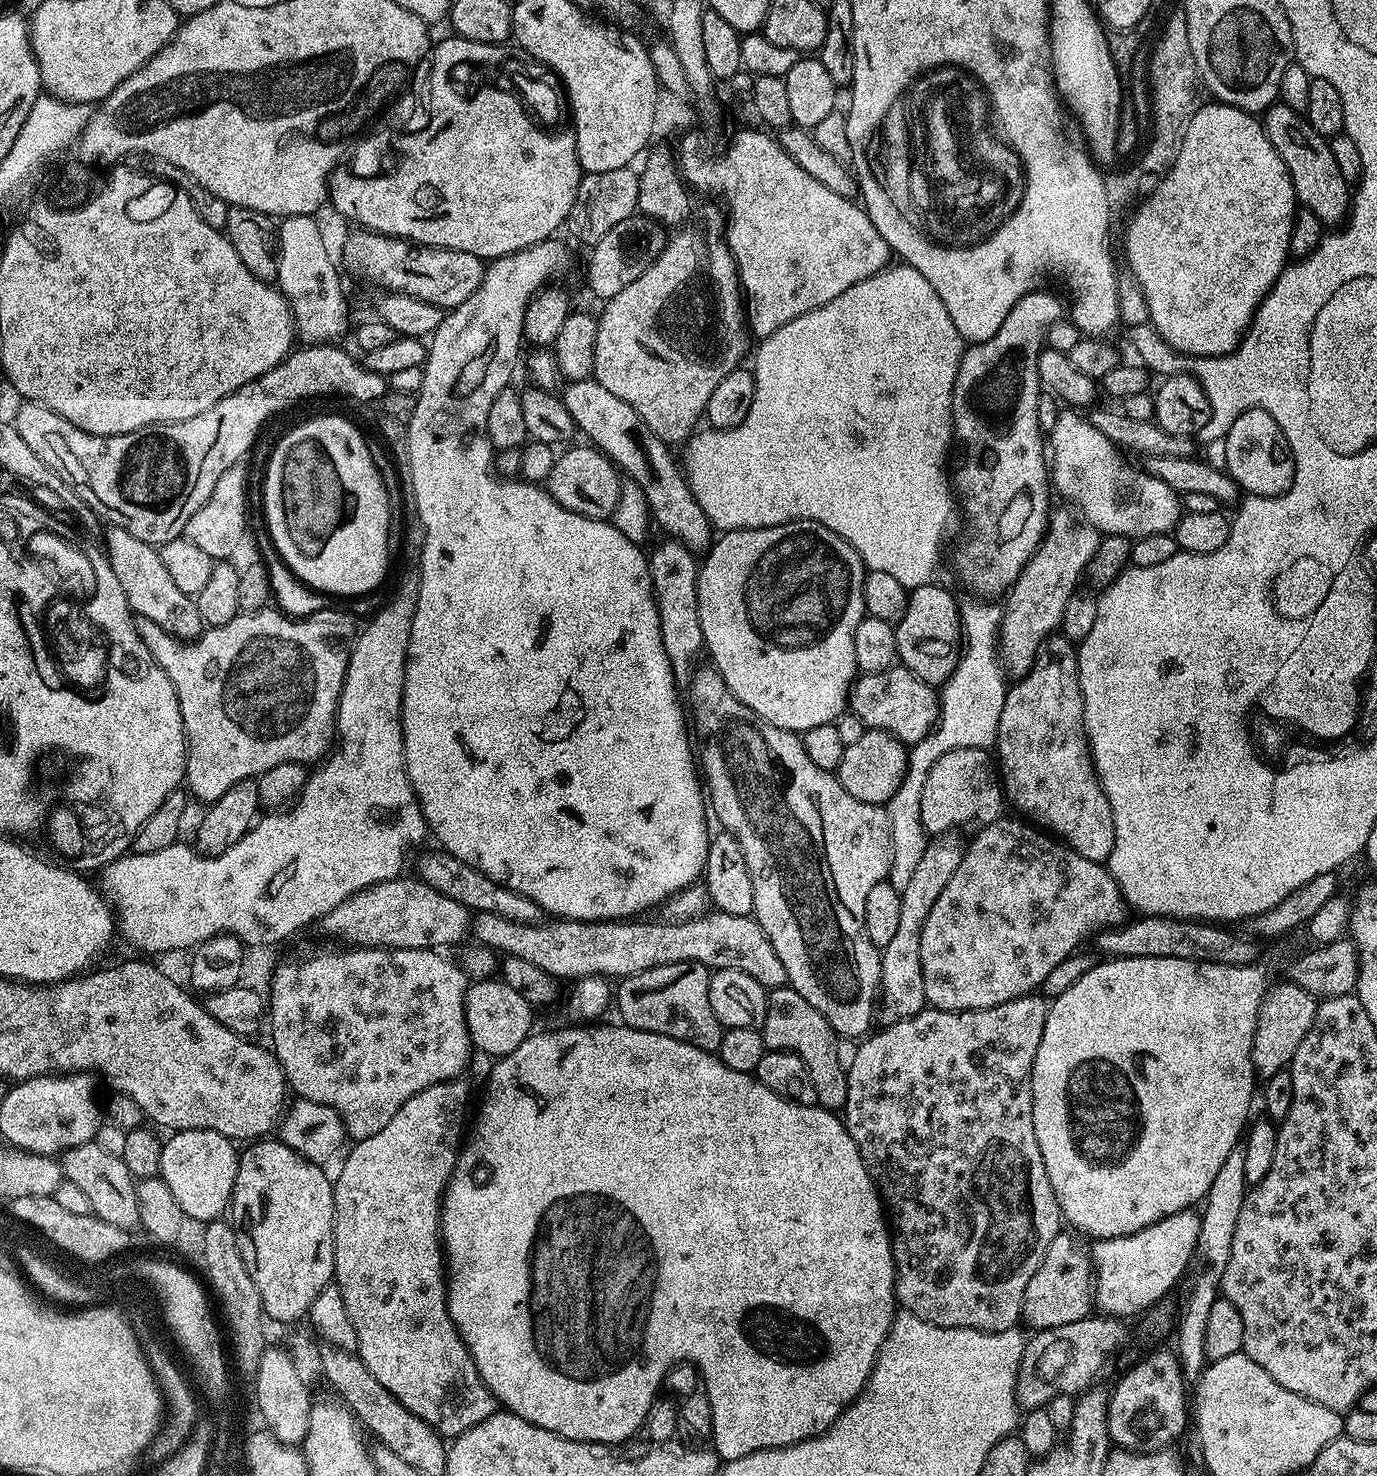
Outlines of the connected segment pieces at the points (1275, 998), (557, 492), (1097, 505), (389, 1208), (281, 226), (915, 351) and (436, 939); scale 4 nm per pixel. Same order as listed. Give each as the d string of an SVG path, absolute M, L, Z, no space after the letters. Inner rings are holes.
M1291 982L1273 983L1264 995L1262 1006L1258 1010L1258 1022L1254 1030L1254 1046L1252 1061L1257 1077L1261 1081L1269 1080L1274 1074L1285 1071L1291 1065L1298 1046L1302 1046L1302 1038L1311 1030L1316 1017L1316 997L1302 986Z
M585 445L576 446L557 457L552 471L545 480L545 489L563 509L582 514L591 520L611 521L615 517L620 497L621 469L617 468L599 448Z
M1064 410L1056 420L1056 425L1050 432L1050 484L1053 489L1060 491L1060 496L1079 515L1084 523L1096 528L1104 536L1120 535L1135 538L1149 536L1150 534L1171 533L1182 515L1182 500L1177 492L1166 482L1154 478L1146 470L1140 472L1131 468L1123 460L1121 449L1117 448L1112 441L1106 438L1092 425L1091 419L1084 420L1079 411Z
M464 1078L447 1080L414 1094L414 1098L410 1098L410 1102L406 1102L406 1106L402 1106L402 1110L398 1110L398 1114L394 1114L394 1118L390 1118L390 1122L386 1122L386 1127L378 1130L378 1134L374 1134L371 1138L365 1140L357 1140L351 1145L352 1149L350 1149L351 1147L347 1149L347 1152L349 1151L348 1157L345 1158L340 1173L334 1176L332 1186L334 1210L336 1211L336 1221L334 1222L334 1266L336 1267L336 1275L334 1284L335 1287L339 1288L342 1298L346 1302L346 1314L350 1314L350 1322L354 1322L354 1334L358 1334L356 1352L360 1361L364 1363L370 1374L374 1374L374 1378L378 1378L378 1382L382 1382L382 1386L386 1388L390 1395L396 1398L402 1406L406 1406L406 1410L410 1410L410 1414L422 1418L422 1422L429 1424L435 1432L439 1432L445 1438L461 1436L466 1430L478 1426L478 1422L490 1418L498 1408L496 1397L492 1395L492 1391L486 1387L484 1379L478 1374L474 1358L464 1344L464 1337L461 1336L460 1331L457 1330L455 1324L452 1323L452 1319L448 1316L446 1257L440 1235L440 1202L444 1198L444 1190L448 1186L448 1179L452 1177L452 1169L456 1167L457 1149L461 1147L462 1137L465 1135L466 1125L470 1120L470 1112L468 1116L468 1084L466 1081L467 1079Z
M315 215L285 216L278 224L280 265L276 280L280 293L288 300L297 337L305 345L339 341L339 336L348 328L348 300L340 285L341 273L337 261L335 264L328 253L328 244L316 225L316 219Z
M892 262L882 271L850 286L850 290L838 294L838 298L826 302L826 306L818 306L794 318L794 322L786 322L786 326L763 337L759 344L756 368L754 367L756 389L754 402L750 402L750 414L746 414L742 423L730 429L697 431L683 445L682 471L698 506L702 506L713 529L721 533L737 532L740 528L765 528L791 520L813 520L834 530L838 538L850 542L868 572L886 570L886 574L892 575L909 590L917 588L919 584L933 583L937 579L936 571L940 568L944 535L948 532L944 523L952 512L952 500L954 501L954 488L949 473L944 473L944 459L948 456L948 444L950 448L954 440L952 387L966 347L966 341L958 334L958 330L954 330L954 322L950 322L950 314L946 314L946 306L942 306L942 298L938 298L934 286L930 286L930 282L926 282L926 278L922 278L922 274L918 274L918 270L914 270L909 264Z
M397 878L375 884L356 892L346 902L334 906L322 921L328 936L337 936L337 941L357 948L430 948L448 950L465 935L469 935L474 919L462 902L438 894L419 878Z

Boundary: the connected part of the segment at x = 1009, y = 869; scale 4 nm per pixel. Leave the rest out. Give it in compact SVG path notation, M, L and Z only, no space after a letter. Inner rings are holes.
M1001 818L993 824L983 825L980 833L971 841L967 841L962 862L958 862L958 870L946 882L942 889L942 895L938 902L934 902L934 910L930 910L930 918L922 926L922 978L924 979L924 998L933 1008L940 1008L944 1012L969 1012L970 1010L982 1010L993 1008L1002 1002L1010 1002L1019 996L1035 993L1043 985L1046 974L1058 966L1067 956L1073 955L1076 948L1083 940L1091 941L1093 937L1104 931L1105 928L1118 928L1129 919L1130 909L1124 901L1124 895L1114 882L1112 873L1101 861L1082 858L1067 844L1051 835L1045 834L1039 827L1031 828L1023 819L1008 820Z

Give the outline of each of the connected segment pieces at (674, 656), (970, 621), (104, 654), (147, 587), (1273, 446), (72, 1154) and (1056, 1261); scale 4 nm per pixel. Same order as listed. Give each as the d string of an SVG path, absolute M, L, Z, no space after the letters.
M671 538L665 539L665 544L660 544L657 546L653 552L650 552L648 556L648 569L650 570L650 578L652 579L652 592L656 595L656 609L660 615L660 629L662 630L662 646L666 646L666 658L670 658L670 666L672 667L672 673L676 675L677 685L684 686L684 683L691 681L693 677L697 675L698 663L696 664L696 659L699 658L700 652L705 651L704 647L704 635L702 634L702 622L698 618L698 586L696 585L696 578L698 575L698 556L697 553L692 552L689 548L685 548L679 540L674 540Z
M968 598L959 605L960 626L962 629L962 651L956 668L950 678L939 689L940 717L936 727L926 738L908 748L908 769L902 778L894 798L886 806L918 806L920 804L920 786L930 774L930 766L955 748L964 748L964 724L998 724L998 708L1006 698L1009 685L1004 684L1005 665L998 651L998 633L1001 621L1001 605L984 598Z
M44 596L44 608L40 608L40 616L36 616L36 628L40 628L44 656L48 656L48 664L52 664L52 676L56 676L72 696L80 696L80 700L100 700L104 688L108 688L108 668L112 668L112 640L104 636L100 616L92 616L88 608L80 612L80 620L56 620L56 616L60 616L60 608L52 608L48 596Z
M108 524L105 529L104 548L108 551L106 562L114 570L114 578L118 578L118 583L122 585L122 594L126 594L126 602L133 613L142 618L150 618L150 622L155 622L162 626L162 630L166 630L172 636L179 636L185 642L199 636L206 625L198 614L196 601L182 590L178 590L178 585L174 583L174 578L170 578L170 570L166 570L166 562L162 562L159 551L153 545L134 538L134 534L126 534L126 530L118 526Z
M1251 408L1227 425L1223 467L1245 493L1253 496L1281 496L1294 478L1294 458L1278 422L1266 410Z
M95 1142L74 1146L63 1153L62 1167L65 1180L74 1182L86 1194L92 1206L91 1215L110 1222L119 1228L135 1229L140 1223L138 1214L137 1179L126 1170L126 1162L120 1156L110 1154Z
M1060 1231L1054 1242L1050 1242L1042 1258L1042 1266L1034 1270L1030 1286L1026 1286L1022 1320L1025 1325L1028 1323L1032 1330L1066 1326L1079 1320L1087 1320L1093 1311L1094 1265L1089 1249L1083 1248L1075 1238L1077 1239L1071 1231Z

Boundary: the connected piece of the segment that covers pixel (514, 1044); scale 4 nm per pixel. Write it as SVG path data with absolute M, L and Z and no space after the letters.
M500 978L475 981L469 987L464 999L464 1009L473 1049L477 1053L485 1052L493 1058L510 1054L510 1050L523 1049L524 1039L534 1028L532 1025L533 1005L528 1004L526 998L518 994L518 990L510 990L510 986L506 986Z

